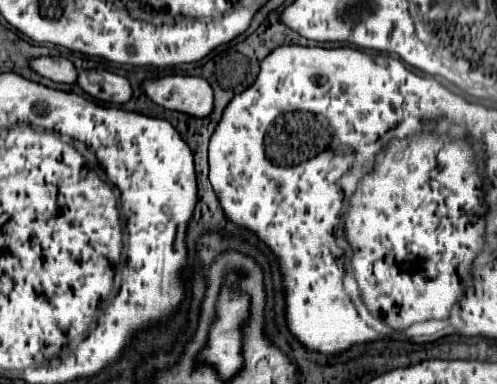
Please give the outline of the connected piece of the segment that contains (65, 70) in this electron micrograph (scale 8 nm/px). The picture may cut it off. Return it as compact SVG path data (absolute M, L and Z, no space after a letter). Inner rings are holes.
M35 57L29 59L29 67L55 83L75 83L77 69L65 57Z

